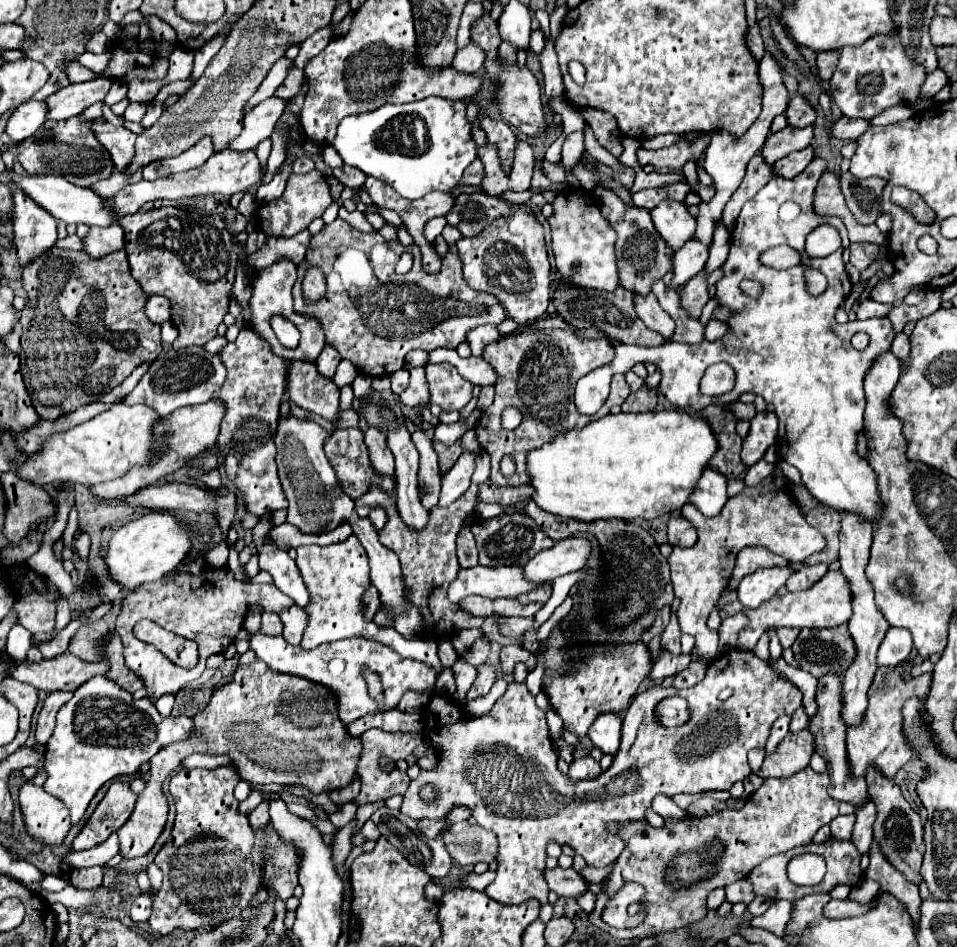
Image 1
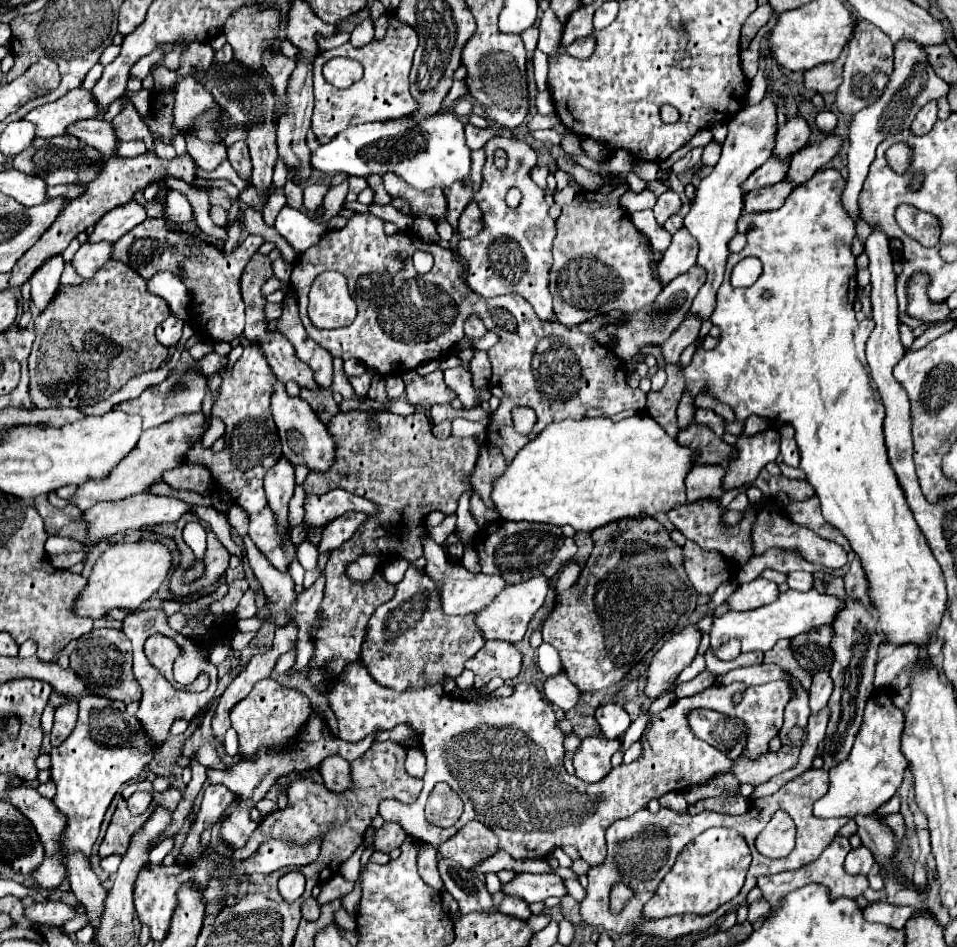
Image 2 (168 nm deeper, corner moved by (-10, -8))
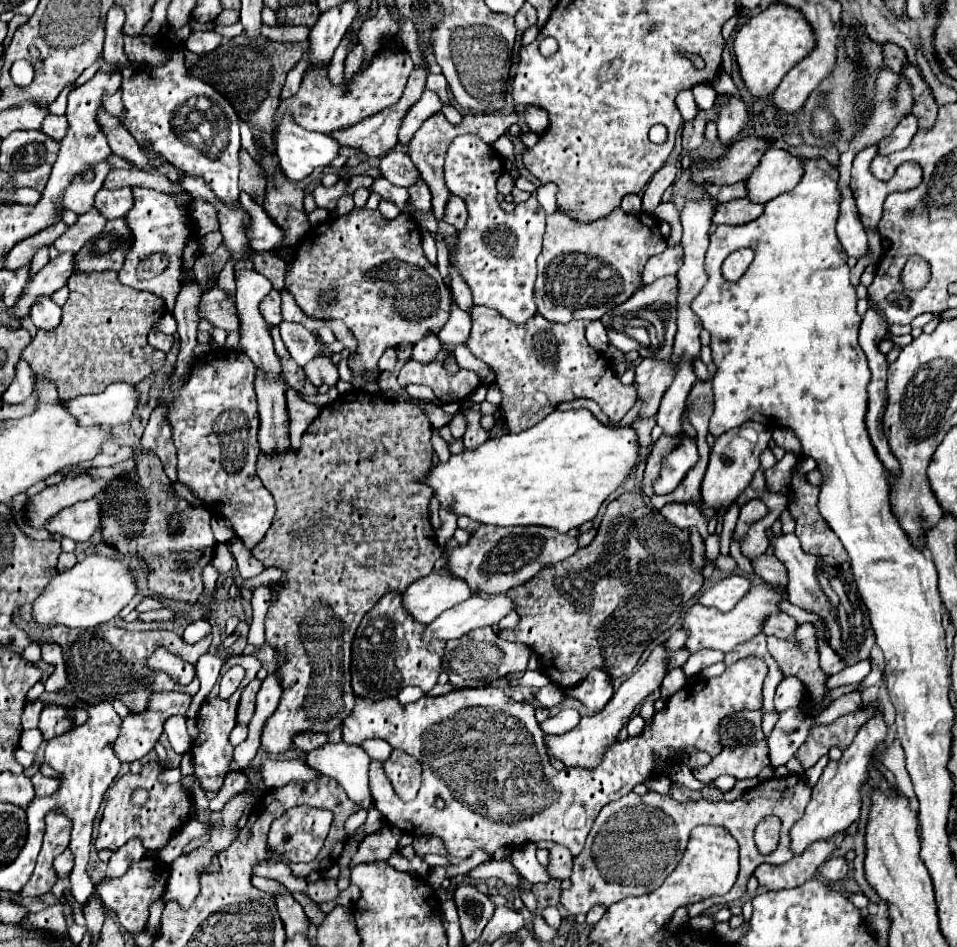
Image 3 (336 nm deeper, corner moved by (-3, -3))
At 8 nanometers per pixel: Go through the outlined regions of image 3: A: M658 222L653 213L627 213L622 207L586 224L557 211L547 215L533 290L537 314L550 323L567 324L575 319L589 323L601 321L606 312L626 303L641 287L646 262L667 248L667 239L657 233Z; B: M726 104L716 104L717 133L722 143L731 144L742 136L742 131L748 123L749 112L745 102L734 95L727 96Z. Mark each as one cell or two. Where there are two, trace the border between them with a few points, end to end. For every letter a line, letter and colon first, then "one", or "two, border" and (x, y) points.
A: one
B: one

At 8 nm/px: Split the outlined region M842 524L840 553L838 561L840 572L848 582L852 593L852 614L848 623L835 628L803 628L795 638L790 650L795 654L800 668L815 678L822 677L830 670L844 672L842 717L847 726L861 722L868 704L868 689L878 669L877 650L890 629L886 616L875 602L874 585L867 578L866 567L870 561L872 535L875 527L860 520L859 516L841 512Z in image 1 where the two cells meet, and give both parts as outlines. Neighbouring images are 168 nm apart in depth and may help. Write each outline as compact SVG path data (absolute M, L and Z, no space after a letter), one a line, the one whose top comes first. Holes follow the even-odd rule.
M841 512L841 518L841 532L839 533L841 548L838 561L841 564L840 572L844 575L844 580L848 582L848 588L850 588L850 593L852 593L852 614L846 626L856 649L851 665L844 672L843 682L842 717L845 724L849 726L858 724L863 719L863 714L868 704L868 689L878 669L876 661L877 650L879 650L879 646L883 642L890 626L886 616L883 616L883 612L876 605L874 585L866 575L875 527L864 523L859 516L854 516L851 513Z
M846 624L835 628L803 628L790 650L800 668L815 678L830 670L846 672L856 654Z

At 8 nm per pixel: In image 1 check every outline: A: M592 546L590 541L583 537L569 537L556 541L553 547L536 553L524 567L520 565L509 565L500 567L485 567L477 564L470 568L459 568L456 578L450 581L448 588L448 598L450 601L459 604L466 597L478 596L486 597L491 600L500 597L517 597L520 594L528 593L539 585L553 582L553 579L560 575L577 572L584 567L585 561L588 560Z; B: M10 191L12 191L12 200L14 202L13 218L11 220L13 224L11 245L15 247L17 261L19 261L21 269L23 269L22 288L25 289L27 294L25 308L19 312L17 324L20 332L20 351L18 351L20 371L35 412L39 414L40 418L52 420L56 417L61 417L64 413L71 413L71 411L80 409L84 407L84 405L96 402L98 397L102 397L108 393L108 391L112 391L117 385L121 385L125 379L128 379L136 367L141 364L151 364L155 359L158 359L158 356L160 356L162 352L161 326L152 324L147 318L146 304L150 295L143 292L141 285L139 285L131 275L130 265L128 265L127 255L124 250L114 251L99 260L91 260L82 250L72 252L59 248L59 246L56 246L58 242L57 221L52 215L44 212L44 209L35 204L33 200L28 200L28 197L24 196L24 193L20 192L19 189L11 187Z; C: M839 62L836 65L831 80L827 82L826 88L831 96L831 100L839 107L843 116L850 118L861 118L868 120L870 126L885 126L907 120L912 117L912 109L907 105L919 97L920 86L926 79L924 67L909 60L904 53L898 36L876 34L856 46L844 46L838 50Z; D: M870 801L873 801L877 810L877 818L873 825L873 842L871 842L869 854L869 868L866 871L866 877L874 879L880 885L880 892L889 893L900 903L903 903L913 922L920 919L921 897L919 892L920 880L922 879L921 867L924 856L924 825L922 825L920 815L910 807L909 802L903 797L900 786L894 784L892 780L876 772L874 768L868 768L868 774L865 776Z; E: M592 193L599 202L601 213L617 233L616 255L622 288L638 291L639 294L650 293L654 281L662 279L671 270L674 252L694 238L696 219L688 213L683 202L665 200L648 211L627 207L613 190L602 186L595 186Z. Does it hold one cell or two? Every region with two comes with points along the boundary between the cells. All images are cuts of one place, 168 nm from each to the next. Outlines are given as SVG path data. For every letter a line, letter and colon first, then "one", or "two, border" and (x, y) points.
A: two, border (522, 567), (522, 576), (529, 583), (536, 583), (538, 585)
B: two, border (55, 246), (33, 260), (24, 270)
C: two, border (906, 107), (902, 104), (888, 106), (868, 120)
D: two, border (874, 838), (884, 856), (908, 880), (917, 884)
E: two, border (649, 211), (651, 223), (659, 238), (673, 252)

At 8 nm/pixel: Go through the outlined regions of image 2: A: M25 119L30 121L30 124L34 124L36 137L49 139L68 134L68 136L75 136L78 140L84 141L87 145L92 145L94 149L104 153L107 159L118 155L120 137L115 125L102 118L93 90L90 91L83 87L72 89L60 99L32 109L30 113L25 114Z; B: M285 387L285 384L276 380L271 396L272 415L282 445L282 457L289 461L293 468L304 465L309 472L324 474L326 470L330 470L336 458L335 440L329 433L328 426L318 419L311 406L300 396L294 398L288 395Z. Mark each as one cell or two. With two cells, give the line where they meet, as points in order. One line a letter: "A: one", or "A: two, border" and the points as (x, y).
A: two, border (101, 116), (74, 121), (65, 130), (66, 133)
B: one

